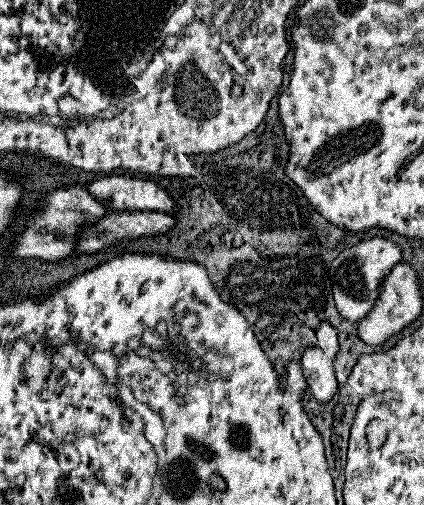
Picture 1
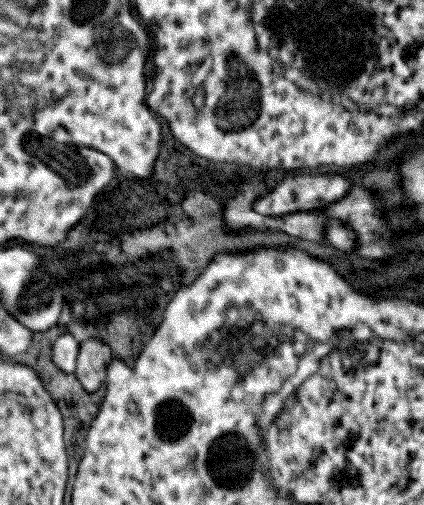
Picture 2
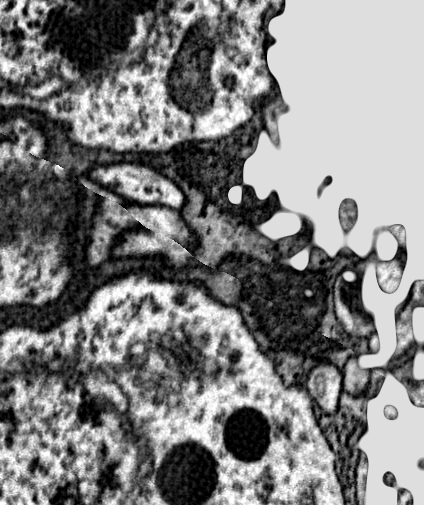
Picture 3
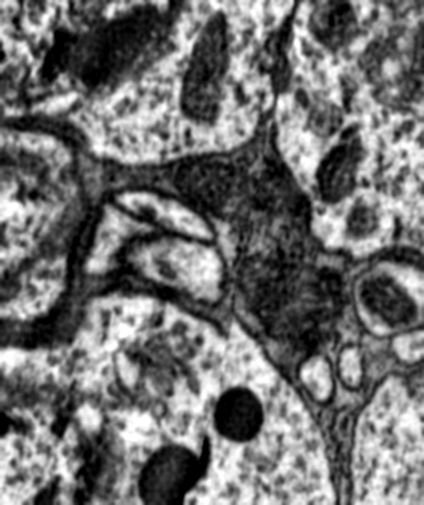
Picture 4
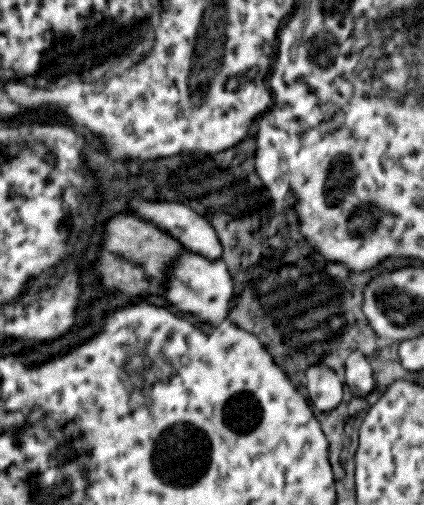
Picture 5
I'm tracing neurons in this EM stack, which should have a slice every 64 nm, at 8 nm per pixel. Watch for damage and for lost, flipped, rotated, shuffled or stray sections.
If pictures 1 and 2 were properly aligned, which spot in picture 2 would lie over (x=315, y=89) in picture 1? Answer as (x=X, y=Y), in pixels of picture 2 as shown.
(x=118, y=106)

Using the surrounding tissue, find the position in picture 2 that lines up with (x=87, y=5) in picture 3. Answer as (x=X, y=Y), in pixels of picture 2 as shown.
(x=341, y=20)

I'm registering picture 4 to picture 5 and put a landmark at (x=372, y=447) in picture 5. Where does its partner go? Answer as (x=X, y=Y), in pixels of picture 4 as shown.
(x=368, y=449)

